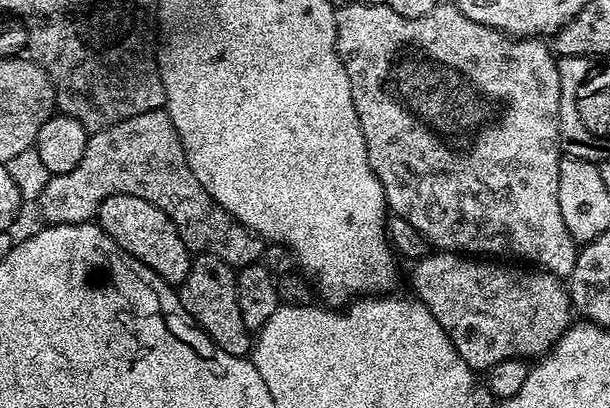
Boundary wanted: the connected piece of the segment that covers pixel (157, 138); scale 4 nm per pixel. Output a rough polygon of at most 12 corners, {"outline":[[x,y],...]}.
{"outline":[[163,108],[91,134],[34,205],[87,225],[154,203],[189,254],[239,271],[266,248],[198,183]]}

